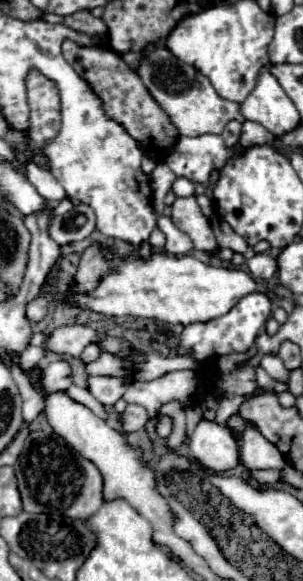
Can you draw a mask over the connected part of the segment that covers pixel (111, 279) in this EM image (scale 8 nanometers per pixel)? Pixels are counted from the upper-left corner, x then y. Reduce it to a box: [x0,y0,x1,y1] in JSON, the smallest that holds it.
[70,252,276,326]

